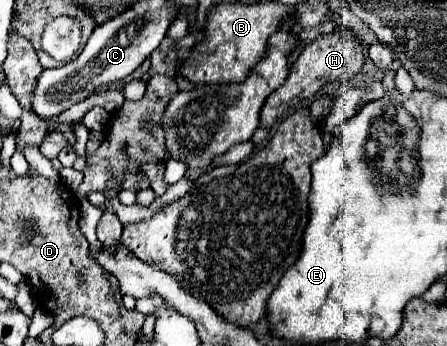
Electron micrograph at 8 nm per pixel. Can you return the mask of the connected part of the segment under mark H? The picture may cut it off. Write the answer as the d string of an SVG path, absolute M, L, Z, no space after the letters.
M343 27L343 29L337 29L333 35L319 35L295 59L295 63L291 65L291 73L289 73L287 81L267 97L267 101L265 101L263 109L261 109L261 117L259 117L261 123L259 125L265 127L265 129L271 129L271 125L287 109L291 109L293 105L297 105L297 103L313 97L327 81L349 81L351 77L355 77L361 71L363 63L365 63L365 57L357 49L357 39L353 37L351 29Z

